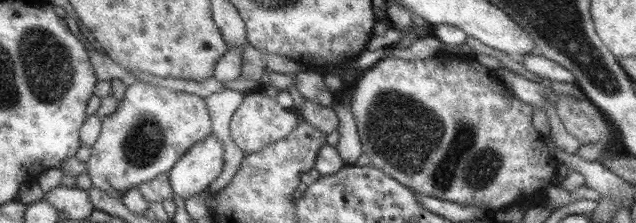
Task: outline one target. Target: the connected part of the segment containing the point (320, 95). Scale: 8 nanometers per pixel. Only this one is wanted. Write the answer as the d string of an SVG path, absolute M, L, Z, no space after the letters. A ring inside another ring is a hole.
M309 69L295 72L295 75L295 86L307 101L325 107L335 106L336 95L328 88L325 75Z

